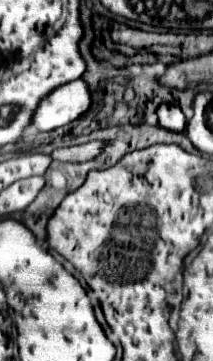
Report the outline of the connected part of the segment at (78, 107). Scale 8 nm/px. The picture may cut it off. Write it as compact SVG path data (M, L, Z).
M78 78L66 86L58 86L40 102L32 126L36 126L38 130L62 128L84 116L90 110L90 106L90 88L82 78Z

